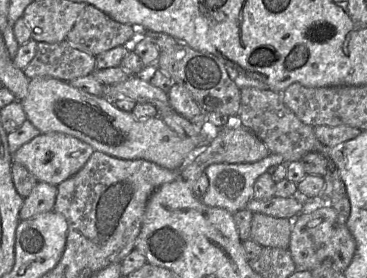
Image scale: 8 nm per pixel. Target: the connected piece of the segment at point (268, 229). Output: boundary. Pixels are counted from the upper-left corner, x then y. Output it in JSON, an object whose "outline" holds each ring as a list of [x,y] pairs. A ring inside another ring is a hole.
{"outline":[[[253,213],[250,240],[262,247],[288,249],[292,221],[286,218],[275,218],[263,213]]]}

